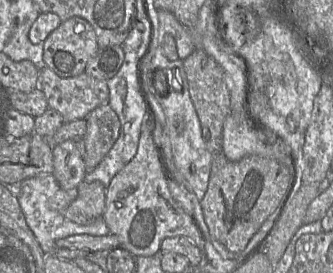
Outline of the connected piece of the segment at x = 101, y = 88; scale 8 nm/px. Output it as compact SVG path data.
M47 66L39 68L39 86L49 108L60 113L64 122L86 119L98 106L108 103L106 80L87 73L75 77L60 77Z

